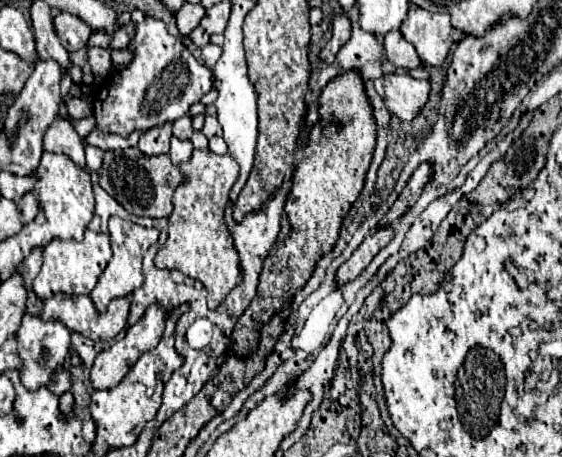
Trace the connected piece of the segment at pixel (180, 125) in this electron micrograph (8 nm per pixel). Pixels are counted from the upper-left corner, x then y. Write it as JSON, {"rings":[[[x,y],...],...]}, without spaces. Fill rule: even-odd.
{"rings":[[[182,116],[178,118],[178,122],[174,122],[174,136],[178,136],[180,140],[188,140],[192,136],[194,128],[190,122],[190,116]]]}

